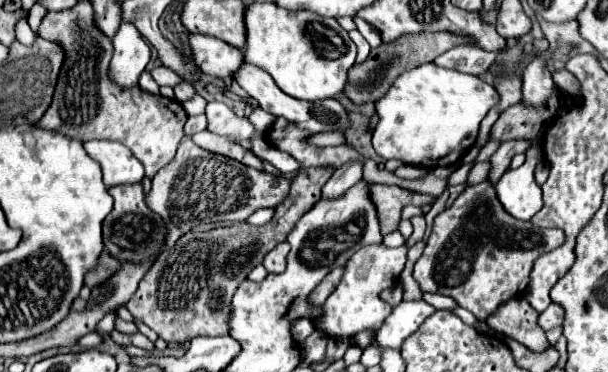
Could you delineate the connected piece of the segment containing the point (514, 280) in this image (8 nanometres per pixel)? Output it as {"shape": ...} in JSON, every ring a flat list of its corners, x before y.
{"shape":[[484,180,468,186,450,208,436,216,426,248,414,264,414,278,422,292,450,296,478,320,486,320,500,302,526,290,532,262,542,252,554,250,562,242,562,230,544,230,506,214,504,206,496,200,496,186]]}

